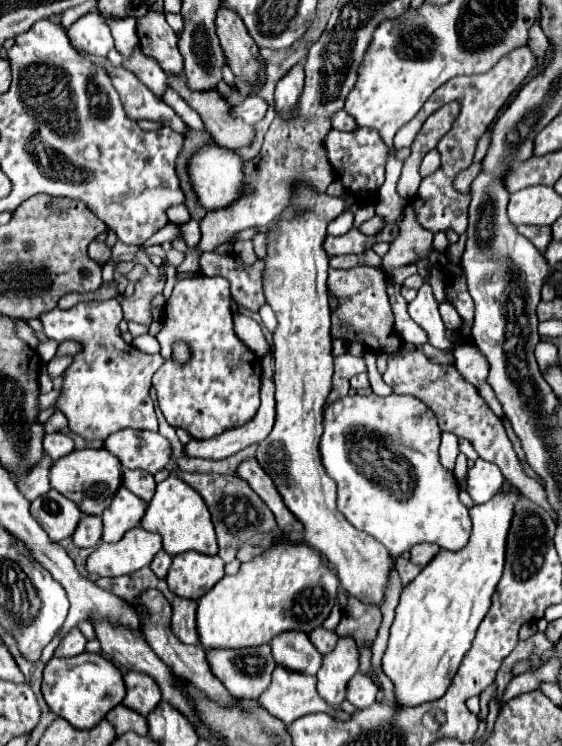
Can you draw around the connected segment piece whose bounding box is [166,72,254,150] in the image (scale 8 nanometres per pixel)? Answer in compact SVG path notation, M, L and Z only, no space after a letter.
M168 74L168 86L174 88L202 118L210 136L224 148L236 150L248 146L254 136L254 128L242 118L232 116L232 102L224 98L216 88L212 90L190 90L186 76Z

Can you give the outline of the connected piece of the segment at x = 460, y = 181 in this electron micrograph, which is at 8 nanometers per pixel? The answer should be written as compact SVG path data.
M478 162L478 164L472 164L468 170L462 170L462 172L458 172L458 174L456 174L456 178L454 178L454 188L456 188L458 192L470 190L470 180L472 180L474 176L478 176L480 168L482 168L482 164Z

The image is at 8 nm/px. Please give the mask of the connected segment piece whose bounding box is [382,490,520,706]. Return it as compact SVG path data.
M500 490L488 504L474 504L470 508L470 542L458 552L440 550L428 566L404 586L390 628L388 648L382 658L382 670L394 682L396 698L402 706L438 700L450 686L460 660L474 640L478 624L490 610L492 594L502 578L506 538L518 498L518 492Z

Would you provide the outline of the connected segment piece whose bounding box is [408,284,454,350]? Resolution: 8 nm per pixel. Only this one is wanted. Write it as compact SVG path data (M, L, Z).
M428 284L420 286L414 302L408 304L408 314L418 326L422 326L428 332L432 346L436 346L440 350L452 350L454 348L452 342L446 340L446 336L444 336L446 328L444 328L444 322L442 322L440 312L438 312L438 302L436 302L432 288Z

